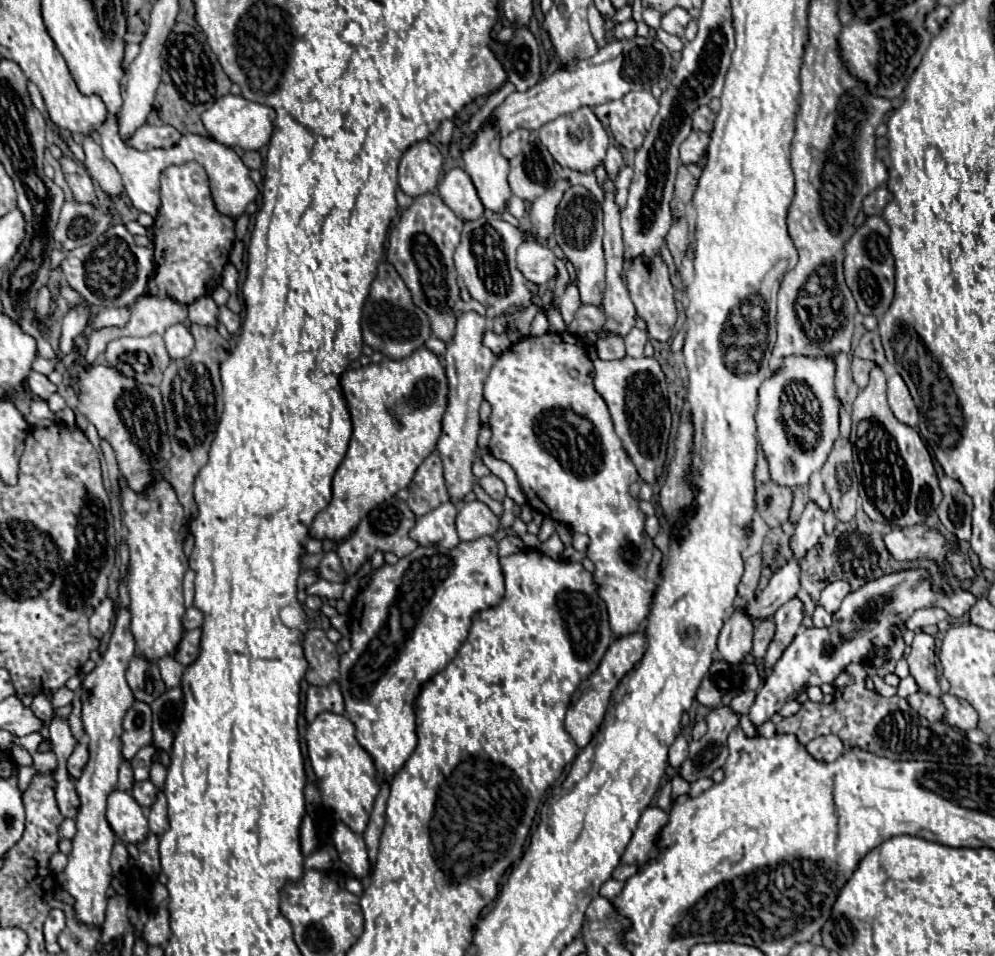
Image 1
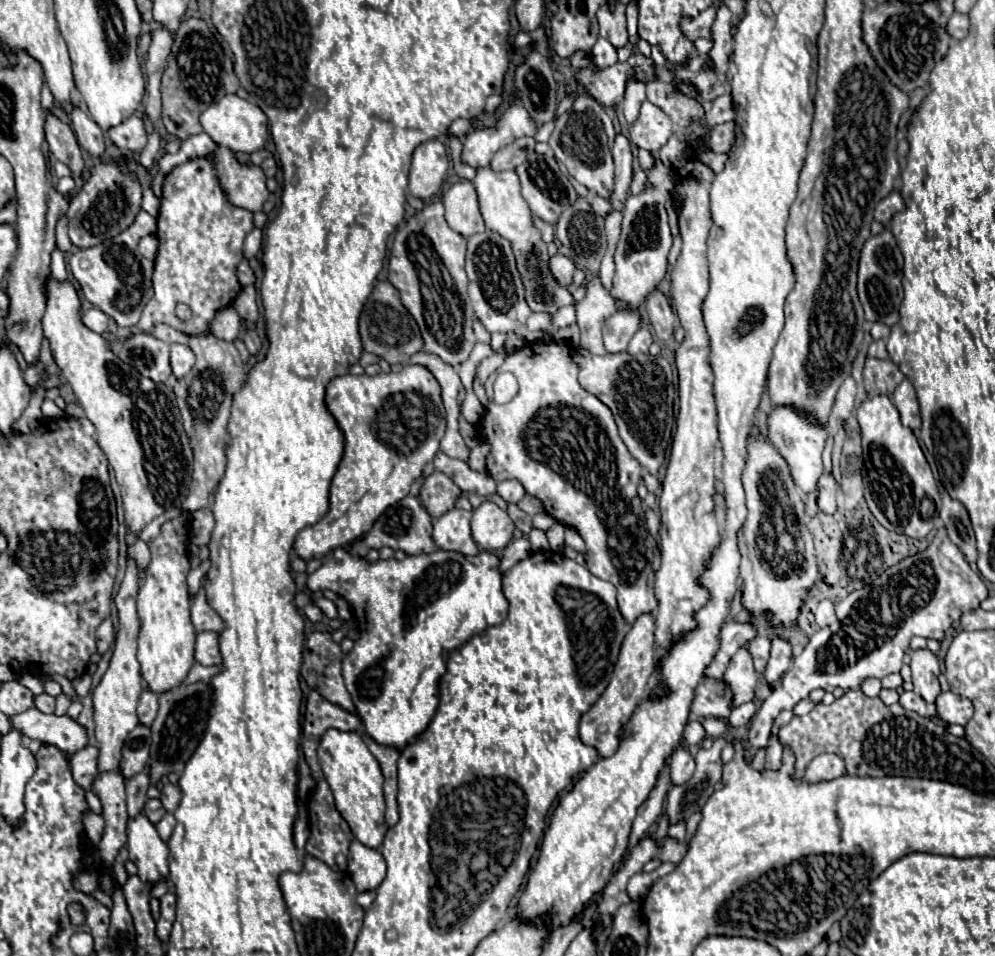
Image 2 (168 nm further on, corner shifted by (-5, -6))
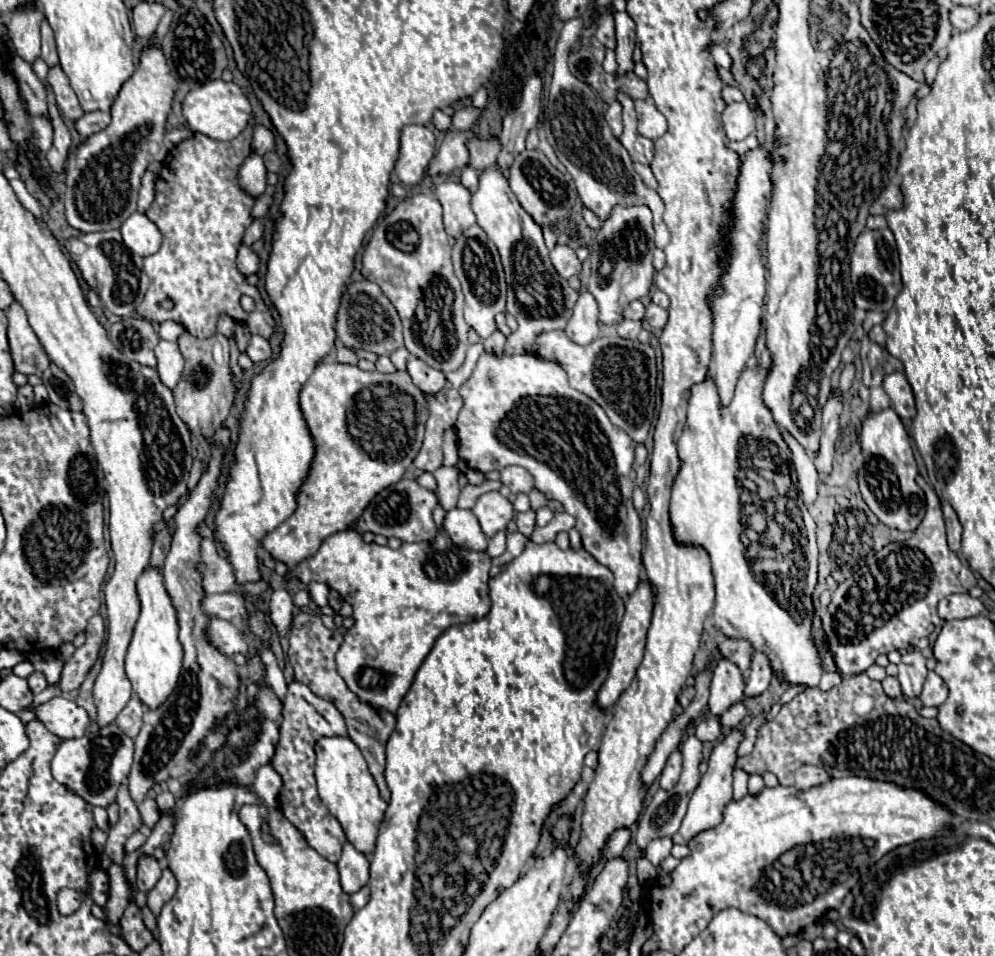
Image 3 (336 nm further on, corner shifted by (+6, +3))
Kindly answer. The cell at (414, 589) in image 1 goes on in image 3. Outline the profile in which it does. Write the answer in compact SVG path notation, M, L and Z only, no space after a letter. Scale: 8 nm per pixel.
M347 529L327 537L313 557L295 567L295 573L305 585L311 581L329 585L353 607L355 625L337 651L337 671L361 701L395 715L435 639L453 625L489 613L489 567L491 557L485 551L457 547L443 533L433 541L389 549L365 543L357 531Z

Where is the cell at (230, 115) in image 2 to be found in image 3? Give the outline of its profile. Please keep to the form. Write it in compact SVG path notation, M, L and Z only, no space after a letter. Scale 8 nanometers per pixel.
M215 79L195 91L189 91L189 95L183 101L183 117L187 119L191 131L199 131L211 139L229 141L235 139L249 125L253 111L249 99L235 83L225 83L223 79Z

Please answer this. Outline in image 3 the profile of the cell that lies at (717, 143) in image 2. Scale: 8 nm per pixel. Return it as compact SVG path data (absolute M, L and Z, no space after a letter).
M729 103L721 115L725 135L731 141L741 141L755 131L755 115L747 103Z

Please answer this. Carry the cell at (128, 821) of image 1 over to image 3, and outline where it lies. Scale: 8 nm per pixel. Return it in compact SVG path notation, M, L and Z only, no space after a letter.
M141 855L137 861L137 889L147 893L155 887L155 883L161 879L161 867L155 857Z

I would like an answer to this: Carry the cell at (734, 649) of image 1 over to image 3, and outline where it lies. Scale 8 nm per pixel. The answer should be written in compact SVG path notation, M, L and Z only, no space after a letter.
M725 657L717 659L717 663L713 667L709 713L719 717L733 703L743 701L743 691L745 691L745 679L741 675L741 669Z

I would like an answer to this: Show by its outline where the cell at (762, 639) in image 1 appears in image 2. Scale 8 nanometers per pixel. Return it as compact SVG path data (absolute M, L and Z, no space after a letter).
M764 636L754 638L754 640L748 644L748 652L752 654L752 660L754 660L754 668L756 668L756 672L762 674L764 668L766 668L768 656L770 656L770 638L764 638Z

